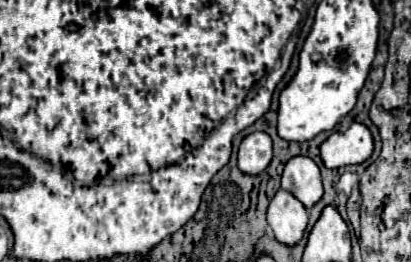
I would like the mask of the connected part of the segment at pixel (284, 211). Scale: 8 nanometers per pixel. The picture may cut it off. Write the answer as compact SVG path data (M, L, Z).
M278 190L268 206L268 224L278 242L294 246L300 242L306 224L308 224L308 210L304 204L290 194L288 190Z

